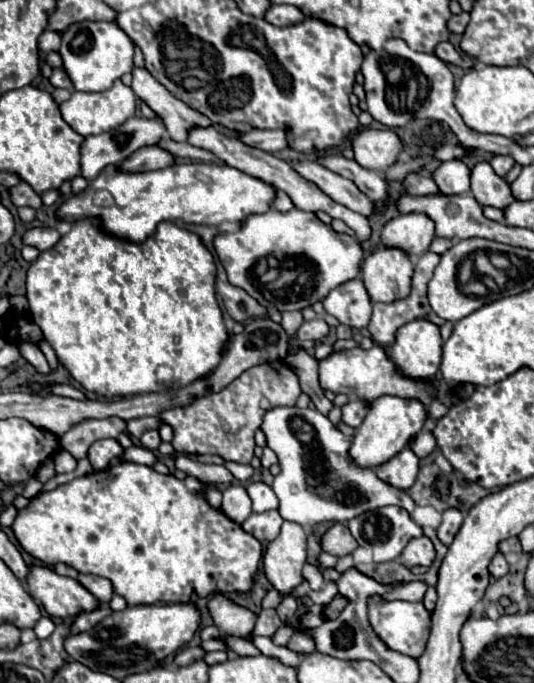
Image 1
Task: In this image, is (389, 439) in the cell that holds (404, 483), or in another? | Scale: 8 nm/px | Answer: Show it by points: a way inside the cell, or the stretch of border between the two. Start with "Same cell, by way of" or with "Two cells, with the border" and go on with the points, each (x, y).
Two cells, with the border (375, 469), (379, 465), (387, 463), (389, 459), (392, 459), (397, 453), (400, 453), (405, 447), (409, 446)

